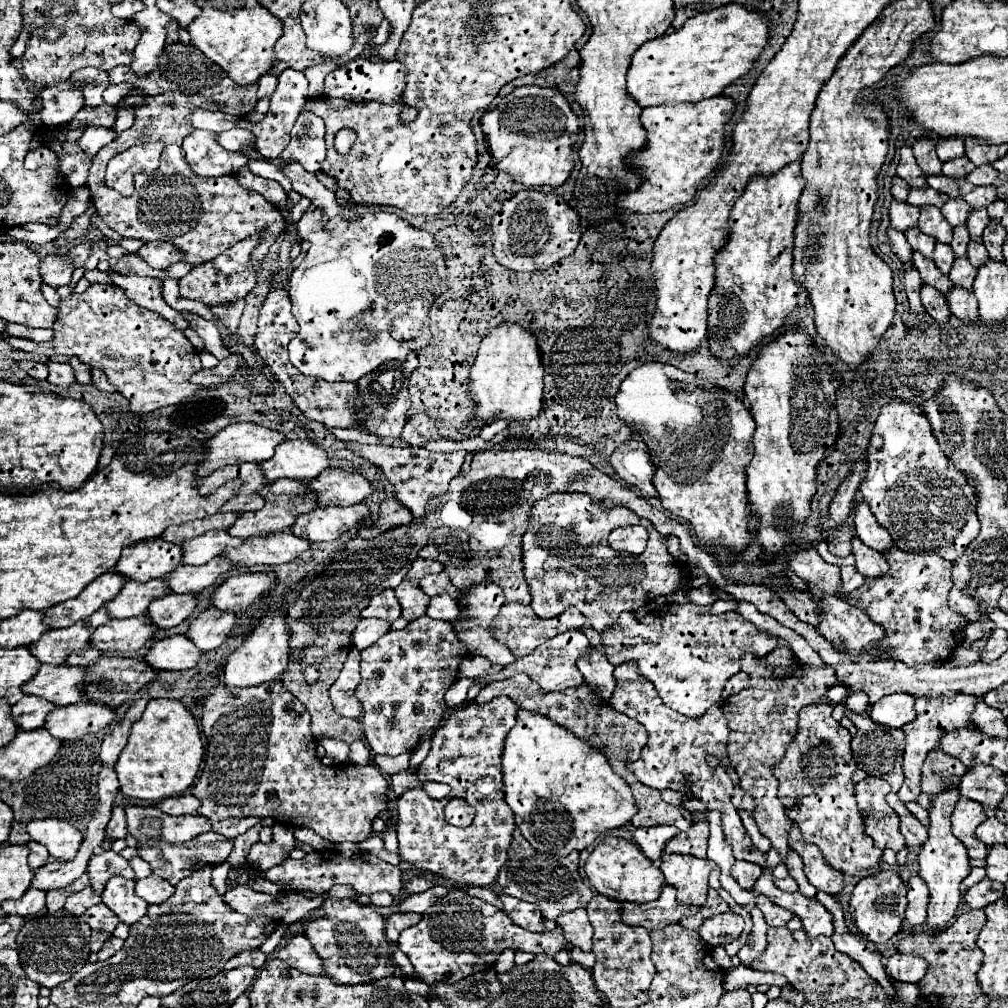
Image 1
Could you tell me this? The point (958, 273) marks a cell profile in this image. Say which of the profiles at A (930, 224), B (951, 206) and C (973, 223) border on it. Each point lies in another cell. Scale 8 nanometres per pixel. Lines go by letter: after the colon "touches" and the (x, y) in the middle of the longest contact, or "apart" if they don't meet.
A: apart
B: apart
C: apart

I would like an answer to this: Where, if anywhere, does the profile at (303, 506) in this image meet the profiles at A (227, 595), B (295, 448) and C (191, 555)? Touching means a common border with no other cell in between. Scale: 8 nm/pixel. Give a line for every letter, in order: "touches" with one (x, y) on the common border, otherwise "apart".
A: apart
B: touches (286, 478)
C: touches (234, 535)

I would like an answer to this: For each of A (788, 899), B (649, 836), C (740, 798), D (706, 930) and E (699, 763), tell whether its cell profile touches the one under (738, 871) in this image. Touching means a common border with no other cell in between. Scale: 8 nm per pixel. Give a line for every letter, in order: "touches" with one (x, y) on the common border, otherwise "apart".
A: touches (756, 881)
B: apart
C: apart
D: apart
E: touches (751, 863)

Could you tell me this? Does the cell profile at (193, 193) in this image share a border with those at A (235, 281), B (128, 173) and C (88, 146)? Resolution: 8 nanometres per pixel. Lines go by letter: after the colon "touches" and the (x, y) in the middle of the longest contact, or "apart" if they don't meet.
A: touches (233, 245)
B: touches (135, 174)
C: touches (105, 145)

